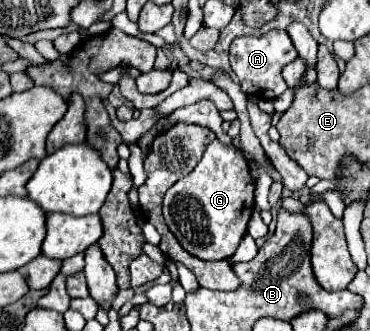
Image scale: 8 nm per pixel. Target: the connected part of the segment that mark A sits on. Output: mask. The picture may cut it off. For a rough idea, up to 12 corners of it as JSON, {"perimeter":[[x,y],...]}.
{"perimeter":[[285,30],[231,42],[243,94],[275,100],[297,52]]}

